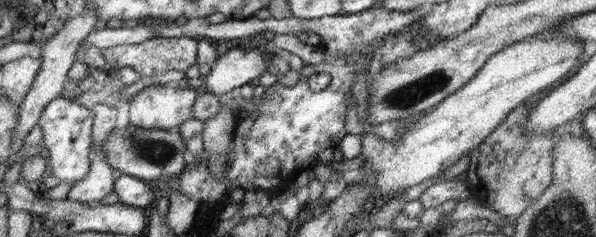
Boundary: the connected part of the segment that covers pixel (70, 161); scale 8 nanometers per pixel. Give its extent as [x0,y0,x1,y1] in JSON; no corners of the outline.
[39,96,93,186]

